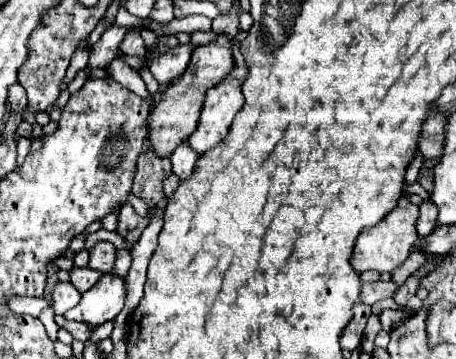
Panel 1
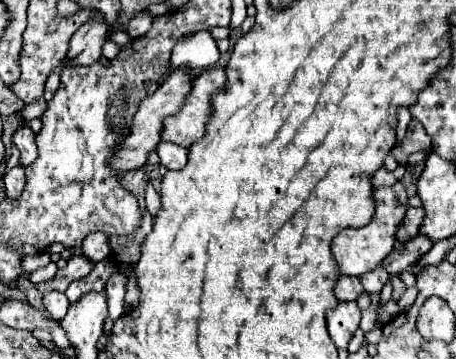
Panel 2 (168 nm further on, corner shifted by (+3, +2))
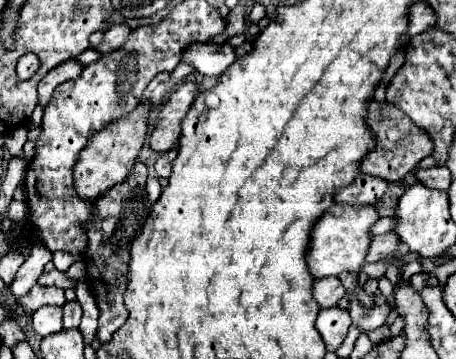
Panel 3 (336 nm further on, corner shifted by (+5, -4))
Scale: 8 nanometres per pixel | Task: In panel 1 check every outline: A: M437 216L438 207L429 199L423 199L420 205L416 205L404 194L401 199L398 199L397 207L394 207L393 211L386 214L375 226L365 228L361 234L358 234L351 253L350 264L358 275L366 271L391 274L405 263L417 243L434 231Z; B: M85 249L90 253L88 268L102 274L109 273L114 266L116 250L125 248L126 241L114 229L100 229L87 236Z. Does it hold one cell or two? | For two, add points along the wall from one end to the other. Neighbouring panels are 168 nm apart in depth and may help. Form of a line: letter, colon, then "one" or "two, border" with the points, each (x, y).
A: two, border (419, 205), (415, 220), (415, 231), (420, 239)
B: two, border (117, 249), (108, 240), (103, 240), (97, 241), (88, 250)

